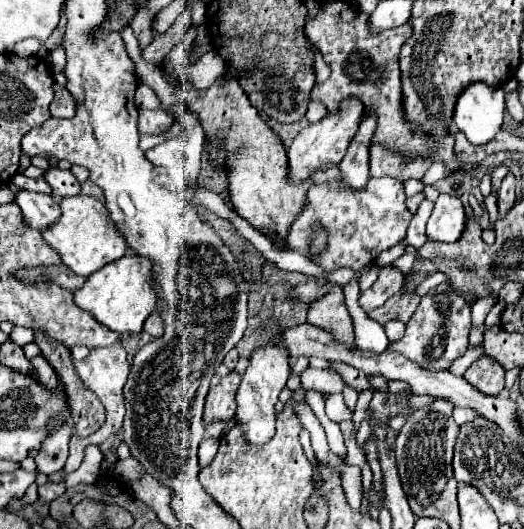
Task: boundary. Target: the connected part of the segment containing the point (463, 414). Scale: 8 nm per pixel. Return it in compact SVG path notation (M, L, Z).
M457 407L457 411L453 411L453 417L457 419L459 425L463 425L463 423L469 423L469 421L475 421L477 417L481 417L481 413L477 413L473 409L467 409L467 407L463 407L463 409Z

